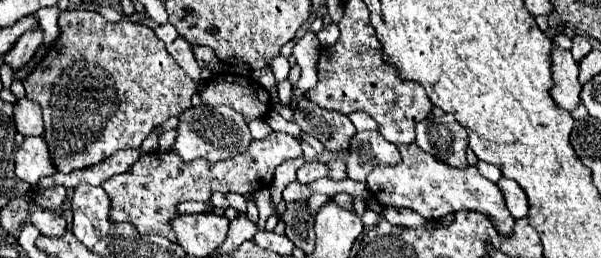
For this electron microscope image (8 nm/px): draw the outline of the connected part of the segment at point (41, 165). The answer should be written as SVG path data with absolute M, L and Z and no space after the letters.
M26 138L16 150L16 176L30 186L36 186L42 176L52 176L56 172L52 158L48 158L48 144L44 138Z

